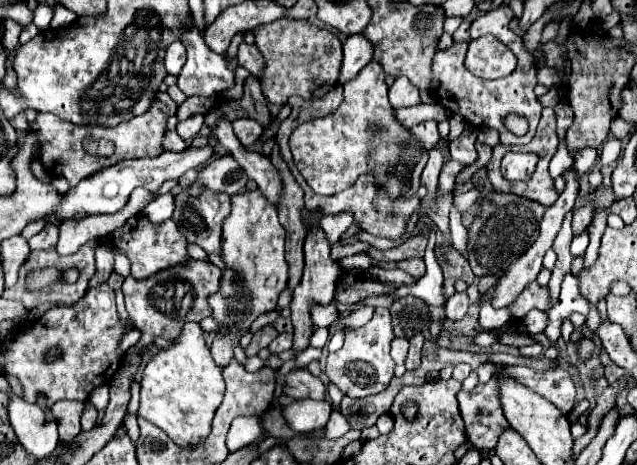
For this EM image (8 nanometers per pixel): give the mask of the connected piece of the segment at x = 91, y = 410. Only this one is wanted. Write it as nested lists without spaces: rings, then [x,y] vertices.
[[[87,401],[85,411],[83,411],[83,417],[81,417],[81,427],[83,427],[83,431],[93,429],[93,427],[95,427],[95,421],[97,421],[97,409],[93,407],[93,403]]]

